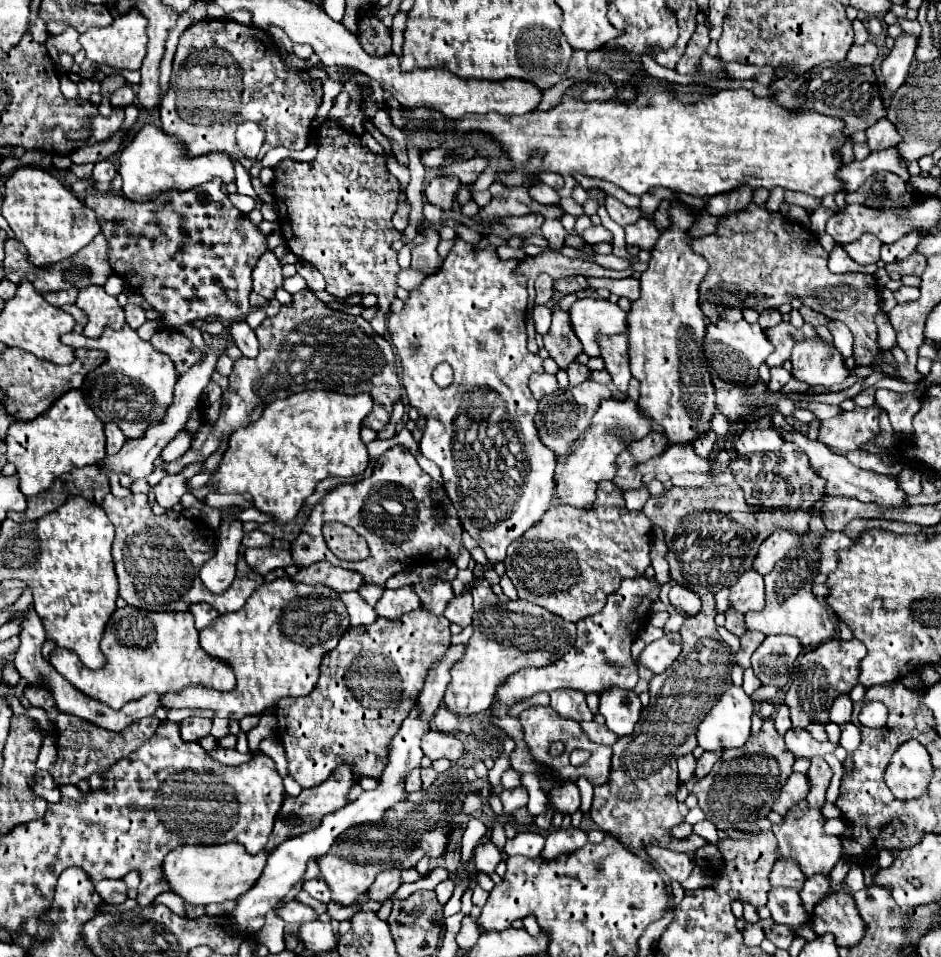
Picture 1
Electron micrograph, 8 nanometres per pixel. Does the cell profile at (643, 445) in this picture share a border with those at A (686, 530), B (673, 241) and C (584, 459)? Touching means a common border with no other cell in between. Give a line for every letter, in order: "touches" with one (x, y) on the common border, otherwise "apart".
A: apart
B: touches (667, 438)
C: touches (639, 439)

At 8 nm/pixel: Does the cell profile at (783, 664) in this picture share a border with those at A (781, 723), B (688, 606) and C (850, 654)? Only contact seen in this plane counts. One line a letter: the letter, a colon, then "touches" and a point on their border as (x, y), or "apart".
A: apart
B: apart
C: touches (793, 669)

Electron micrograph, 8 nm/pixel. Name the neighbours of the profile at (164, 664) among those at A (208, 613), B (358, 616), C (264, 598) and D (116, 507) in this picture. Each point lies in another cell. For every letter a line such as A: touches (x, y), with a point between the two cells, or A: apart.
A: touches (194, 620)
B: apart
C: touches (203, 685)
D: touches (156, 611)

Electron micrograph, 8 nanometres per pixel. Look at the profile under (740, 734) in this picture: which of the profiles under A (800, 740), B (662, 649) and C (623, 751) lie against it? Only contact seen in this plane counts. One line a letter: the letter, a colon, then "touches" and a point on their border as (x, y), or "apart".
A: apart
B: apart
C: touches (708, 713)

